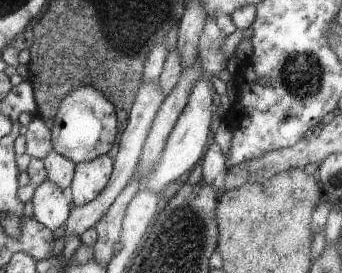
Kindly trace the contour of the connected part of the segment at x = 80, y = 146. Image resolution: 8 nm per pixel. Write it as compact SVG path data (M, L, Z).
M81 86L59 102L52 118L50 139L52 149L77 164L105 154L114 143L117 134L117 120L113 106L93 88Z

